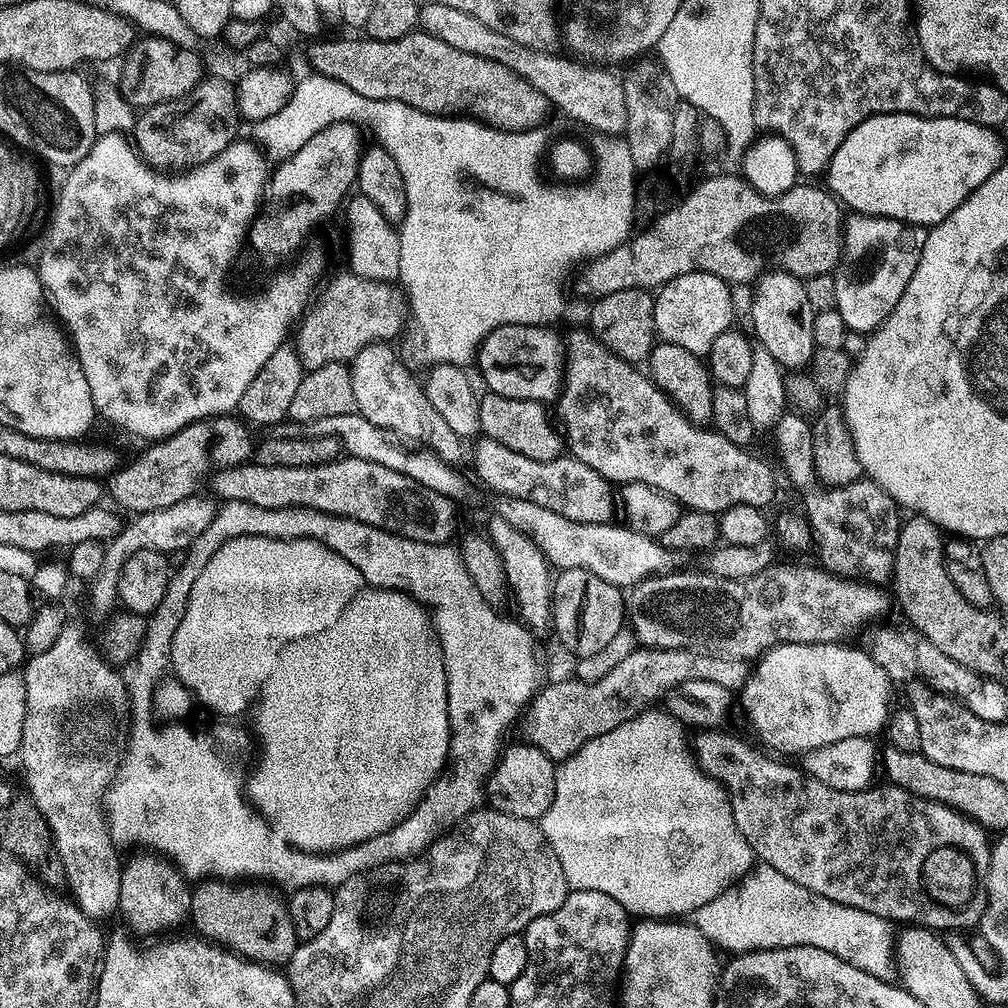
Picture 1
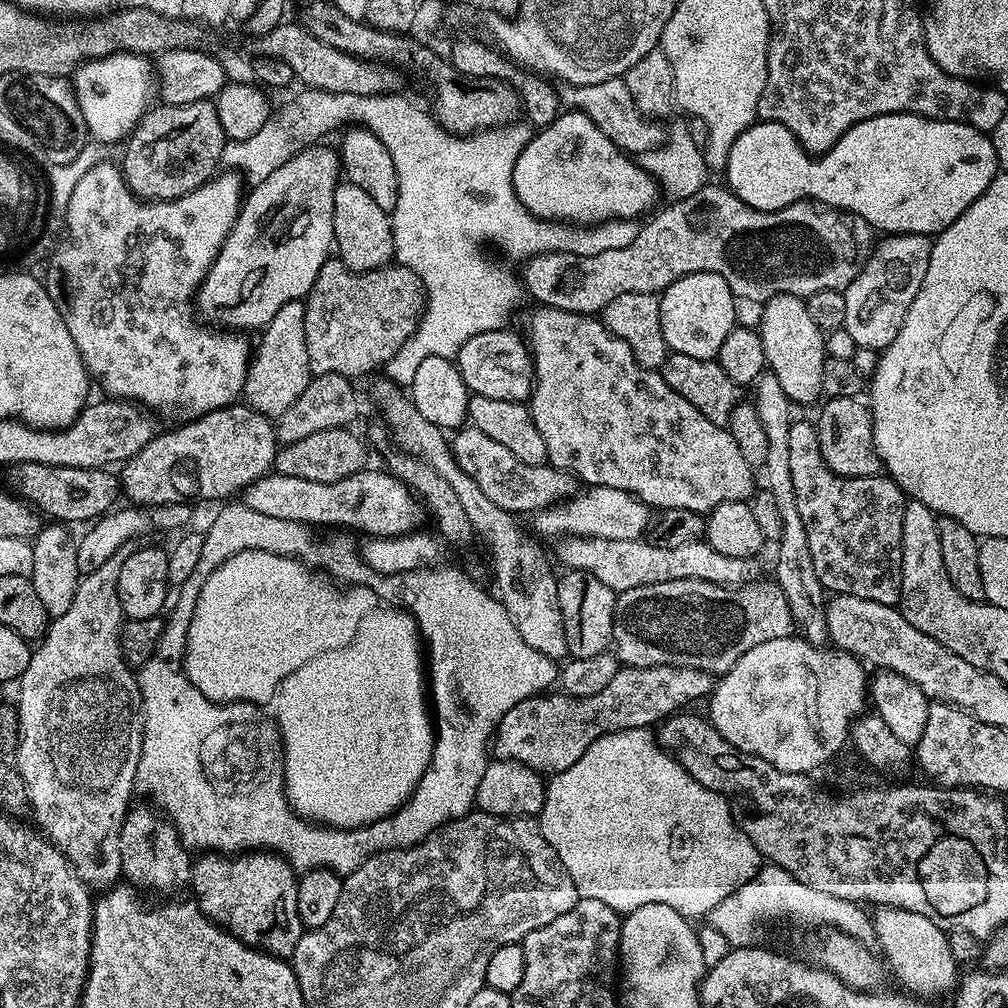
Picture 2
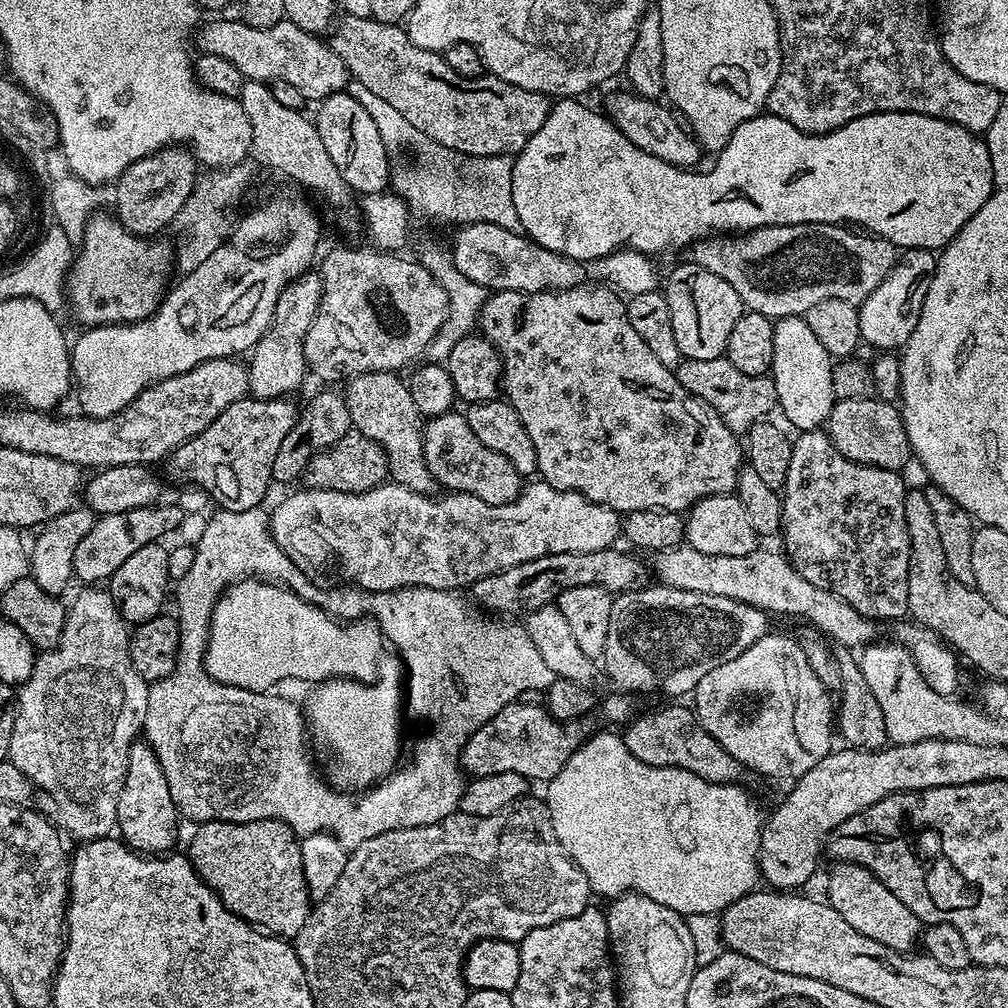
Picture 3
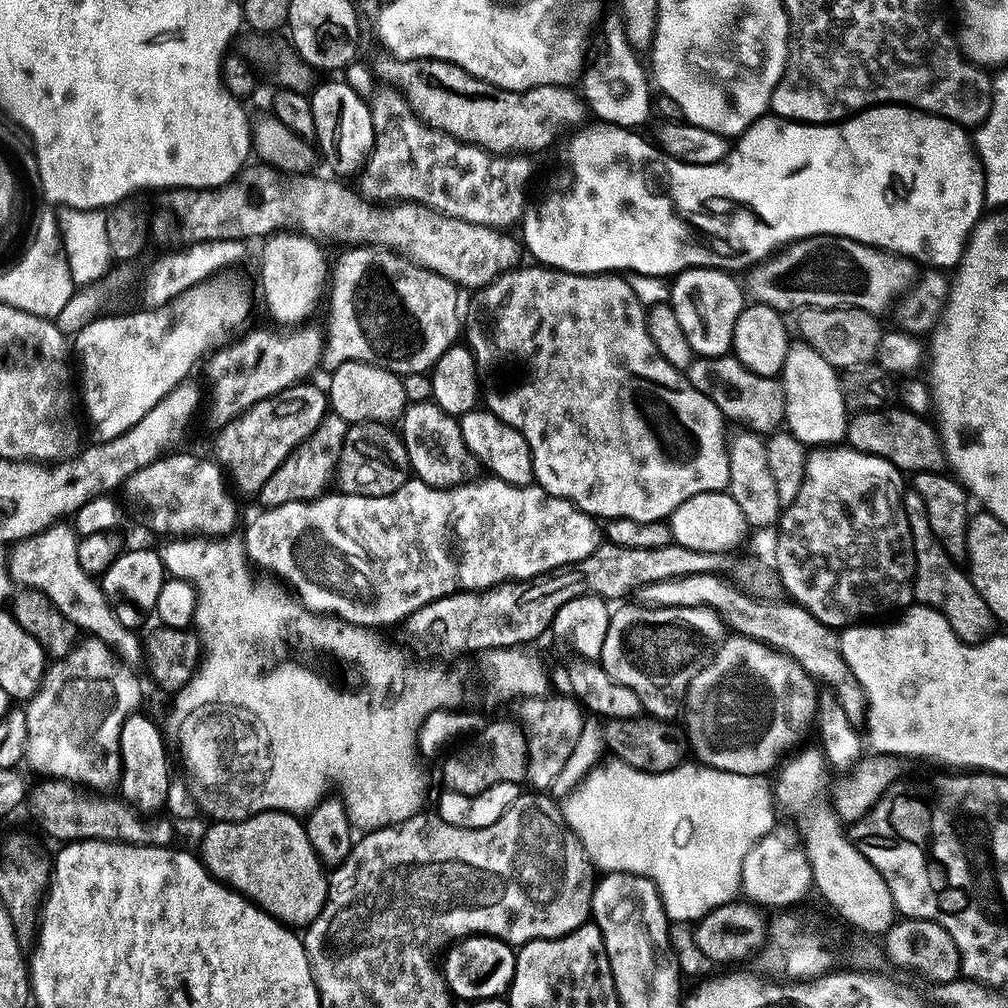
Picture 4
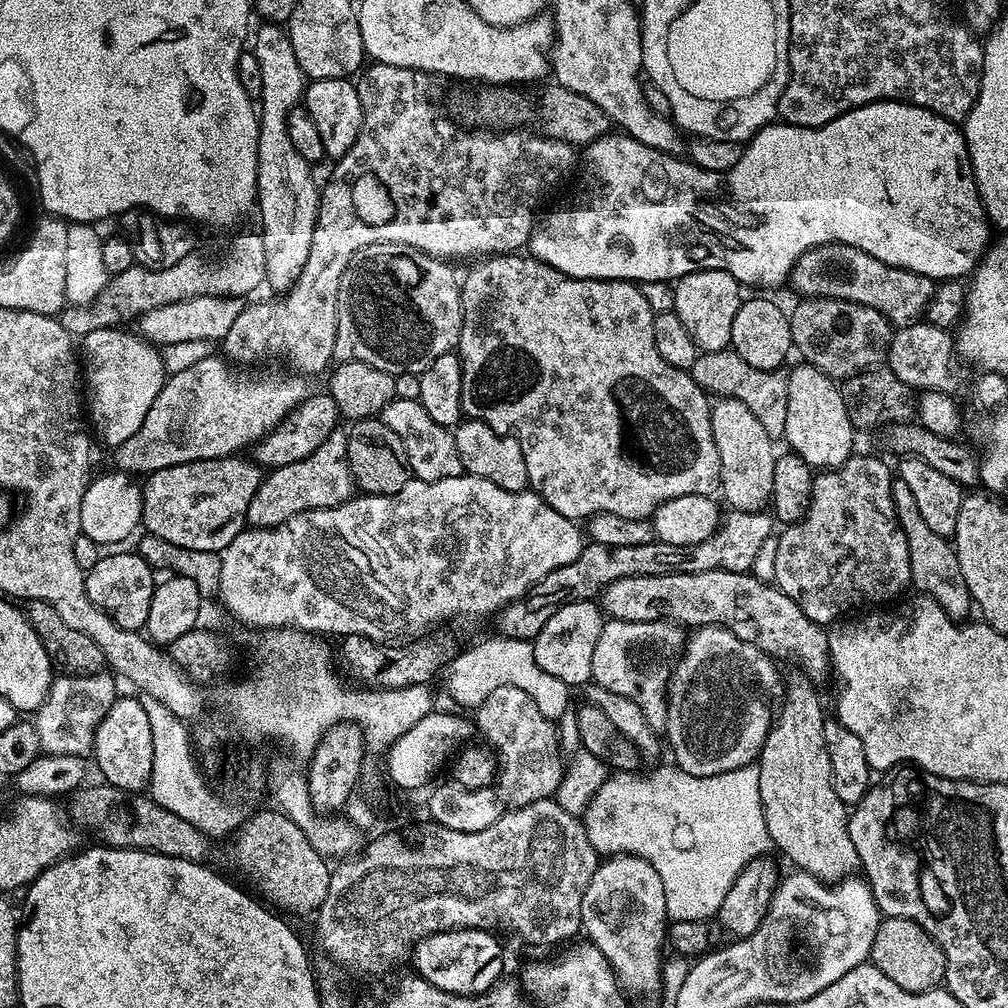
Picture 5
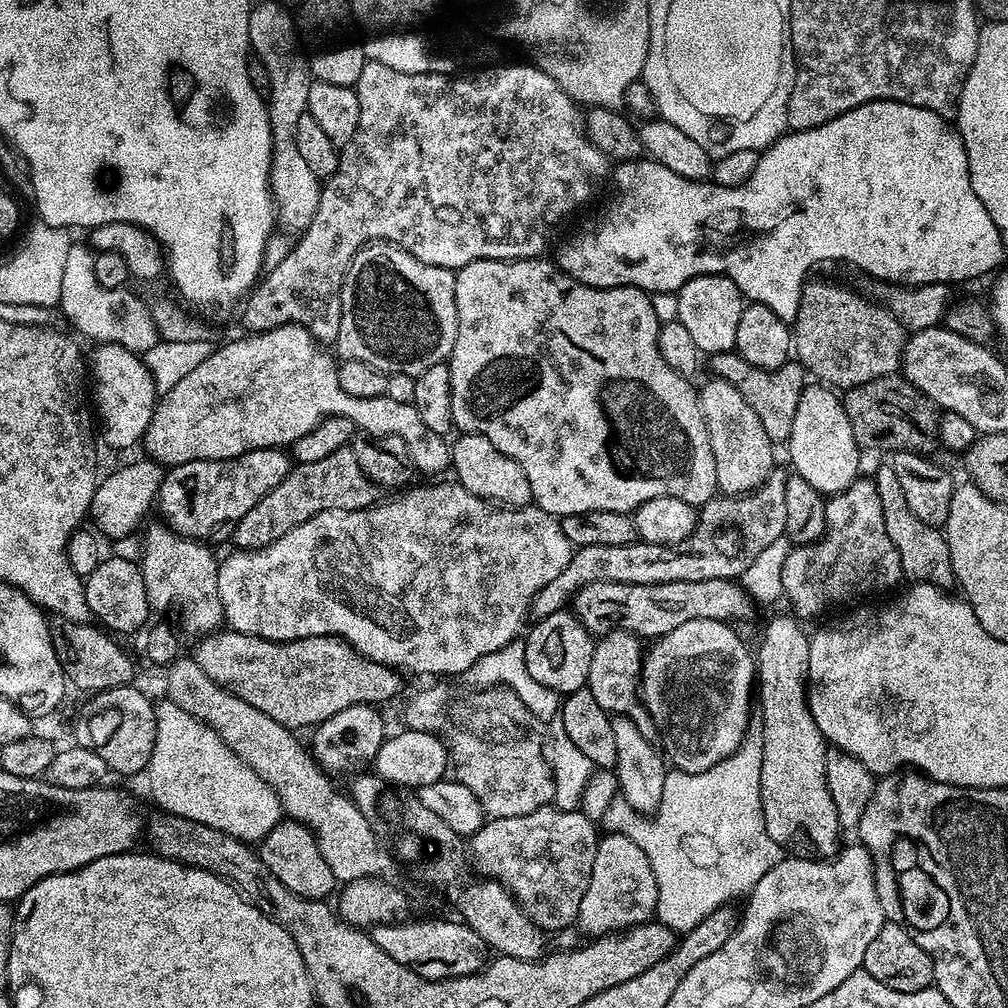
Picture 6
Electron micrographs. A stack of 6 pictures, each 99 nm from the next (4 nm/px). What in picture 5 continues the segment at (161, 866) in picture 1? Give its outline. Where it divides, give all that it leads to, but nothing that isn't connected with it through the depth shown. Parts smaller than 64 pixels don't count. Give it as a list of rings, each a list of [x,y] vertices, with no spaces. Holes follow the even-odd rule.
[[[117,698],[112,703],[110,710],[104,716],[104,721],[96,728],[96,740],[92,743],[92,749],[94,757],[96,756],[96,764],[104,775],[101,777],[112,787],[133,794],[143,793],[149,787],[151,767],[154,766],[153,735],[150,732],[149,719],[146,718],[146,713],[136,698],[131,698],[131,700]]]

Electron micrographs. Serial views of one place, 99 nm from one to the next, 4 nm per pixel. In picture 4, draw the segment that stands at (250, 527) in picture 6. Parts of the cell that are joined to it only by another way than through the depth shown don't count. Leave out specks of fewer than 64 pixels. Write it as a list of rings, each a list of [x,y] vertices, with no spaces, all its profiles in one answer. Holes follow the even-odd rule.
[[[336,411],[325,412],[318,426],[314,426],[311,434],[292,449],[282,466],[278,466],[278,470],[274,470],[274,474],[270,474],[268,481],[260,487],[258,499],[261,500],[261,505],[264,508],[273,508],[286,502],[315,500],[316,497],[325,495],[327,488],[324,487],[333,483],[336,463],[342,454],[342,442],[346,442],[349,427]]]

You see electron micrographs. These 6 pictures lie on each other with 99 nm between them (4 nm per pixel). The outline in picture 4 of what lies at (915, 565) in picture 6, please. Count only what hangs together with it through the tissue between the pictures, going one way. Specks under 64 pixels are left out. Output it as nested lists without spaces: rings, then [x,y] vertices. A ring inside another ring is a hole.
[[[915,490],[905,491],[904,509],[910,522],[912,549],[916,559],[916,578],[912,582],[915,603],[942,613],[960,640],[976,642],[987,637],[993,631],[992,611],[972,585],[967,571],[957,561],[951,560],[946,550],[942,550],[942,542],[934,538],[934,530],[930,530],[930,522],[926,518],[926,506]]]

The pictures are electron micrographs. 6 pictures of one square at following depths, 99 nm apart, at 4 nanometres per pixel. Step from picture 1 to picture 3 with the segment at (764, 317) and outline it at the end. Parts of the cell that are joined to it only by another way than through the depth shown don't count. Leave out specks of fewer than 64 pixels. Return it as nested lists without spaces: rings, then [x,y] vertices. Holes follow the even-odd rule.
[[[781,316],[774,324],[774,358],[771,378],[776,387],[779,411],[800,432],[819,429],[827,421],[834,403],[832,395],[833,357],[814,338],[814,330],[806,326],[803,316]]]

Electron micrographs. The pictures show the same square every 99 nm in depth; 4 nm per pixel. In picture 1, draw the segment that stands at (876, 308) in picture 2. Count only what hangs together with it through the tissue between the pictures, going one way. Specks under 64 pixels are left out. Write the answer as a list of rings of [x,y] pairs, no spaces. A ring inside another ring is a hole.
[[[852,214],[849,217],[842,224],[842,251],[840,262],[834,269],[835,309],[848,330],[871,334],[892,313],[894,306],[898,306],[898,298],[902,298],[910,278],[914,278],[918,258],[922,258],[922,246],[928,237],[928,228],[885,216]]]

